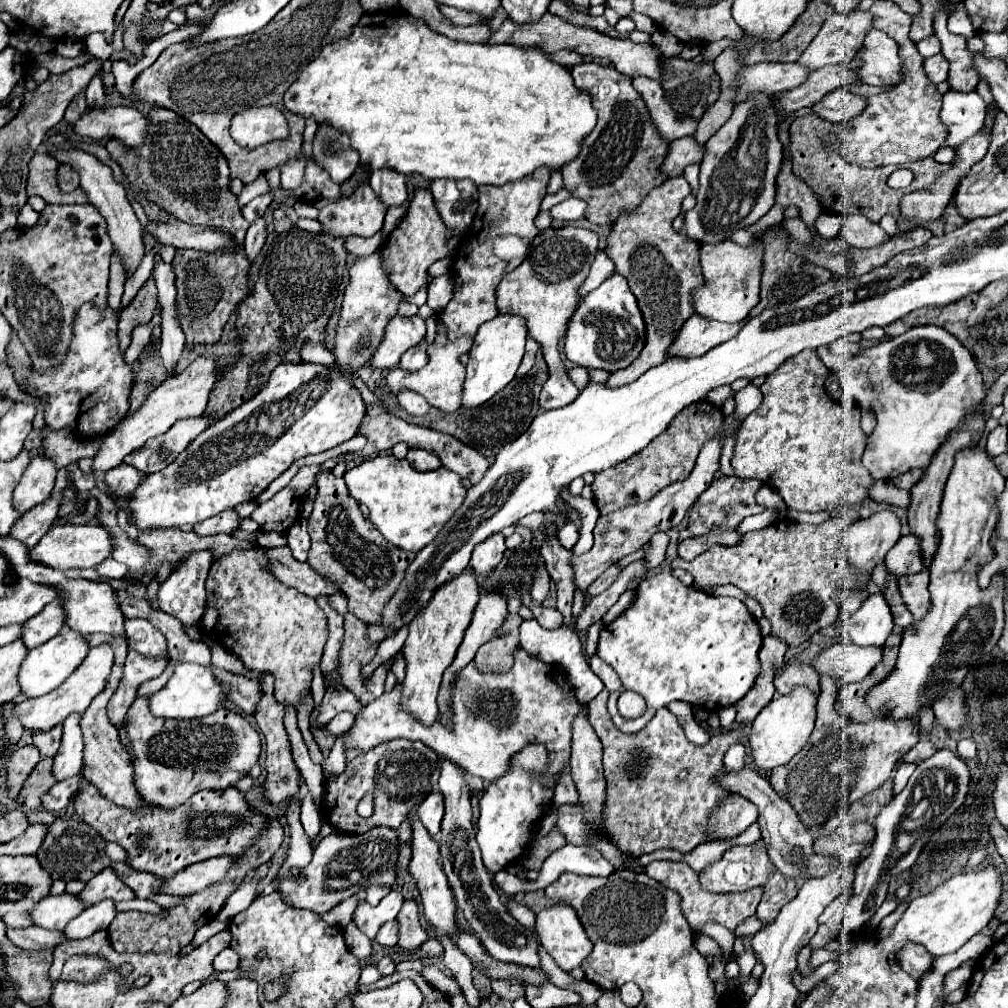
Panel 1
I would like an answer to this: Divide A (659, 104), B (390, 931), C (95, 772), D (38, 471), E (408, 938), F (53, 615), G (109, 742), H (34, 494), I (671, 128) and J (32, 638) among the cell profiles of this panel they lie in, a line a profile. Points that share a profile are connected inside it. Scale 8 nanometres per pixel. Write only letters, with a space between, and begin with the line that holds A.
A I
B
C G
D H
E
F J

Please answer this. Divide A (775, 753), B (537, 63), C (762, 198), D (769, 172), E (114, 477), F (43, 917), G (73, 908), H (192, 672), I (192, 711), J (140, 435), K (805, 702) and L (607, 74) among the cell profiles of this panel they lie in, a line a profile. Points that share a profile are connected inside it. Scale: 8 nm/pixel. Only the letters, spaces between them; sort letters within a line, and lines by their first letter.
A K
B
C D
E
F G
H I
J
L

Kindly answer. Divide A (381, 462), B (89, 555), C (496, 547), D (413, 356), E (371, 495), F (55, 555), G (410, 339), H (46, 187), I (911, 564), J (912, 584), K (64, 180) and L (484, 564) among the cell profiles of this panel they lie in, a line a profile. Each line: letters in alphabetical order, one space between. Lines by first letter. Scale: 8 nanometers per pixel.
A E
B F
C L
D
G
H
I
J
K

